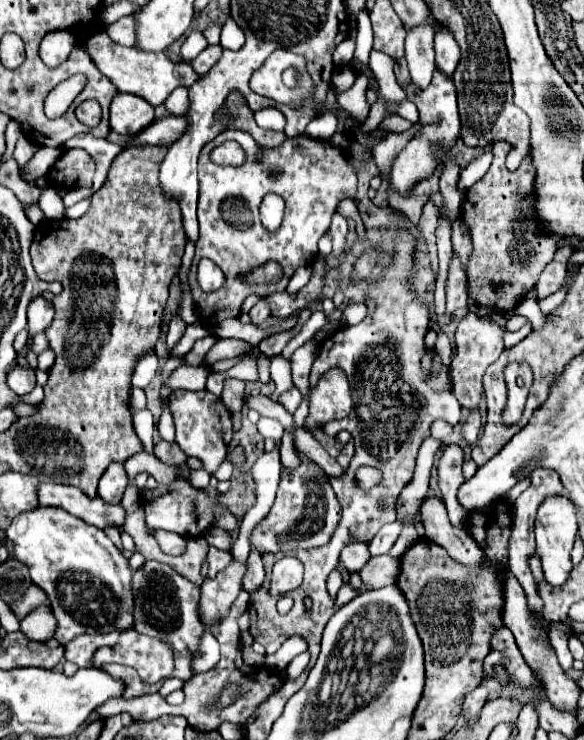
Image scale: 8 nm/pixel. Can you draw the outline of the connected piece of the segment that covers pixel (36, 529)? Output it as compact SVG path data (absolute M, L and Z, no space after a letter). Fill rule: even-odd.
M36 507L14 517L6 535L14 541L14 557L30 569L32 583L46 591L58 621L54 639L62 645L84 633L110 633L132 627L132 569L100 527L88 525L64 509Z

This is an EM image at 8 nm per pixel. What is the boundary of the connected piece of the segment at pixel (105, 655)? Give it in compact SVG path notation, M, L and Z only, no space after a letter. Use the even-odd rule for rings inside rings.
M124 631L114 647L100 647L94 655L94 661L96 667L104 663L130 665L138 671L143 681L154 684L172 673L174 651L170 645L158 639L140 635L136 631Z

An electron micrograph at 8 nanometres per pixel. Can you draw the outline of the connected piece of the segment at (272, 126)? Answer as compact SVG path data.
M268 107L268 109L260 109L254 113L256 123L262 129L270 129L270 131L284 131L286 127L286 119L278 113L276 107Z

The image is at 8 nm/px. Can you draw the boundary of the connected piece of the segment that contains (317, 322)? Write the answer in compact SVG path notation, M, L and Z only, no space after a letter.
M322 311L312 313L310 319L304 324L304 327L302 327L302 331L300 331L300 333L285 347L285 350L282 353L283 356L289 360L295 350L302 346L306 341L311 340L315 333L326 323L328 323L328 320L326 320Z

